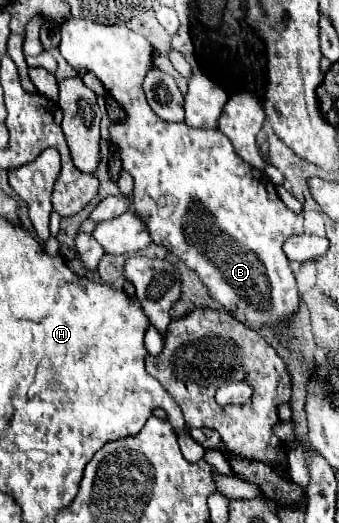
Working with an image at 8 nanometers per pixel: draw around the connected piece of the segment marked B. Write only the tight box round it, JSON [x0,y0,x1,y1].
[60,18,304,324]

